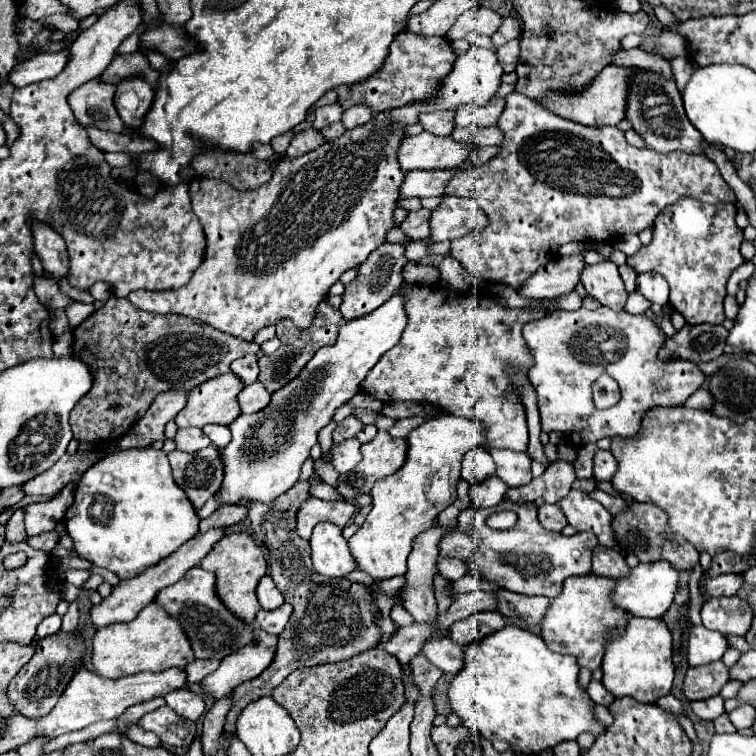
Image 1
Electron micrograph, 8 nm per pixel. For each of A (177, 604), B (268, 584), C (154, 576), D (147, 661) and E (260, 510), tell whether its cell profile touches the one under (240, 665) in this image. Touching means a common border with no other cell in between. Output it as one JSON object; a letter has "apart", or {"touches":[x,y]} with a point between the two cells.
{"A":{"touches":[240,648]},"B":"apart","C":"apart","D":"apart","E":{"touches":[261,672]}}

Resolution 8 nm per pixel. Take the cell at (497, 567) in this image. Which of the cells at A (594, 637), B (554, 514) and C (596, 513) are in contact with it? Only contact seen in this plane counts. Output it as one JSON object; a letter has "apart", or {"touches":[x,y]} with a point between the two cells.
{"A":{"touches":[566,579]},"B":{"touches":[541,524]},"C":{"touches":[590,532]}}

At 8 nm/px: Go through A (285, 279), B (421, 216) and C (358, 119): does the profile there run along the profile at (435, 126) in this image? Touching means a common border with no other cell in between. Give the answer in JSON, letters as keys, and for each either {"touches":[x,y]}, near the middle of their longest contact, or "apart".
{"A":{"touches":[432,111]},"B":"apart","C":"apart"}

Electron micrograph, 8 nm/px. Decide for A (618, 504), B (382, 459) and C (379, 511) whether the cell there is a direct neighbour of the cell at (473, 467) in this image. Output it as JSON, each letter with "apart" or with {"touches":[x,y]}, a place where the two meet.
{"A":"apart","B":"apart","C":{"touches":[470,449]}}

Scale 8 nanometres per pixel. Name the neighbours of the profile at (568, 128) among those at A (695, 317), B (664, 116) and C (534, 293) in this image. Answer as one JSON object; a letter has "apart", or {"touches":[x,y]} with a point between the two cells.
{"A":{"touches":[690,197]},"B":{"touches":[672,151]},"C":{"touches":[538,269]}}

